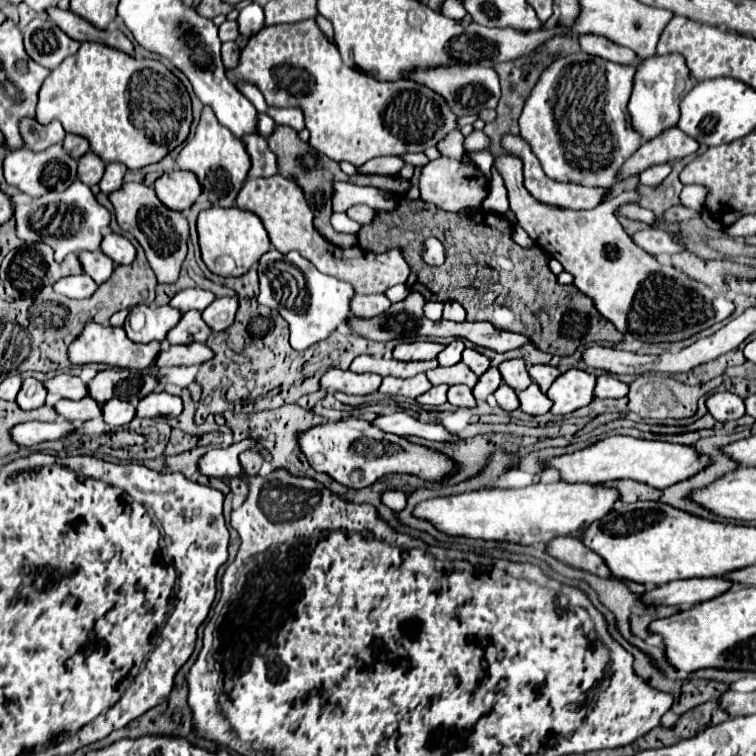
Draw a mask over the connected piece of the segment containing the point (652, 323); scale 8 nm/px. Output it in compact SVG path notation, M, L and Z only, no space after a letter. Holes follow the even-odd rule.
M502 155L494 157L493 164L504 177L510 209L516 213L518 225L536 245L564 265L564 271L574 277L574 285L594 301L602 317L612 321L618 331L636 331L638 339L646 343L682 341L734 313L736 305L728 297L712 291L672 265L658 263L650 253L634 245L614 217L614 209L620 205L618 197L588 211L542 205L534 201L524 187L523 163L519 158ZM638 289L640 299L636 297Z

